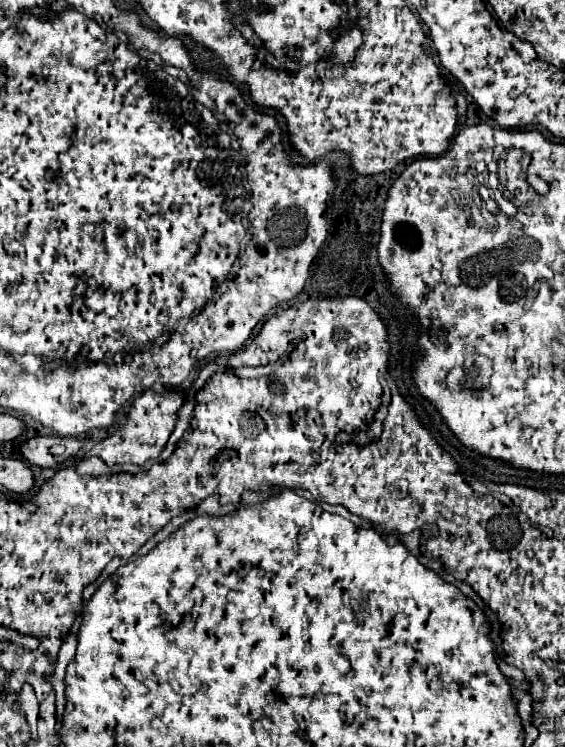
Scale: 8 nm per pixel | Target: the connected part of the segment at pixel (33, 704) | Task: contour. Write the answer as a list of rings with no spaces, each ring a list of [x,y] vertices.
[[[25,685],[21,689],[21,695],[19,695],[19,701],[15,703],[15,709],[23,711],[27,715],[27,723],[31,727],[36,727],[37,731],[37,719],[39,719],[39,703],[35,699],[35,693],[31,689],[31,685]]]

